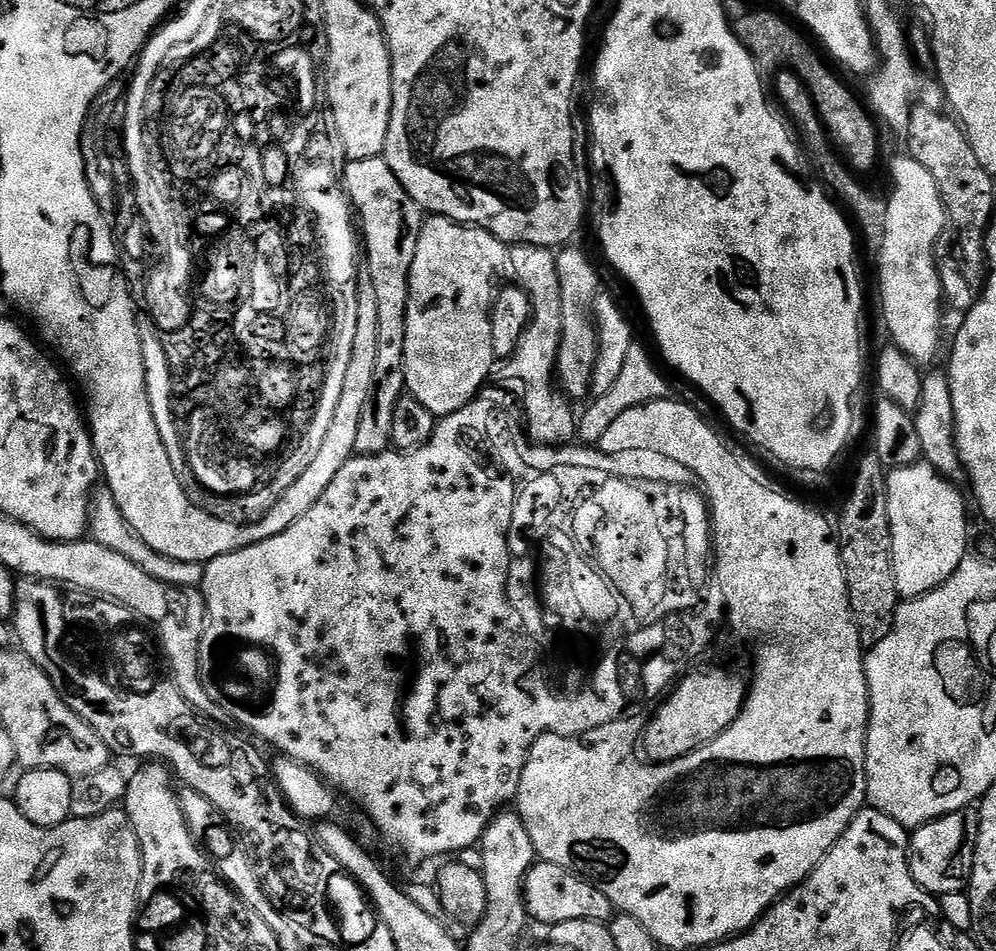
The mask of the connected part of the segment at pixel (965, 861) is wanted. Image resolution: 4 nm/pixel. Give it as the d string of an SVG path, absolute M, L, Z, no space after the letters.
M975 807L946 814L915 829L910 836L908 853L908 865L914 874L914 882L918 882L920 888L925 892L931 892L937 898L965 891L968 879L972 876L972 863L979 829L980 817Z

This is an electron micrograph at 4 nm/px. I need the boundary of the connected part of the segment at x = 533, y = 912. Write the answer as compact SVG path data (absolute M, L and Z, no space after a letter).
M540 860L533 864L524 879L524 905L528 907L528 915L543 926L551 926L558 922L570 922L573 918L586 918L590 922L608 922L614 915L610 898L602 894L602 890L590 880L585 880L576 872L558 866L554 862Z

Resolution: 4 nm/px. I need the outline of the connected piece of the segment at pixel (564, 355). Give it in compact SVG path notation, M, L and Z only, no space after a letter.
M565 247L556 252L558 282L562 288L562 314L564 315L564 333L560 339L560 349L556 359L556 378L558 387L565 396L589 395L592 387L592 375L596 365L596 356L600 353L598 329L590 315L592 301L598 295L600 280L596 277L596 268L588 261L588 256L580 248Z

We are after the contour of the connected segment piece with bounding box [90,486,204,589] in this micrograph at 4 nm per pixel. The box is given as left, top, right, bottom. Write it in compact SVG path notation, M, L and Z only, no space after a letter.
M100 486L92 493L90 501L90 536L96 543L122 554L122 558L130 558L134 566L146 570L150 578L158 578L158 582L167 584L173 589L195 588L199 589L204 582L204 565L198 562L182 562L174 558L166 558L166 554L158 554L134 531L126 522L114 494L106 486Z

